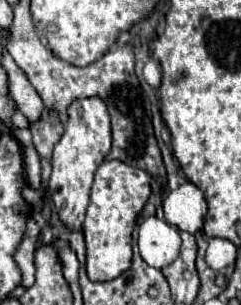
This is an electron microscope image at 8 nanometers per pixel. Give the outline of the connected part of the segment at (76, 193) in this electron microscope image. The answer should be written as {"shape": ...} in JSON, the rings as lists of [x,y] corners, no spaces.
{"shape":[[[100,96],[78,98],[68,106],[68,122],[60,142],[54,146],[52,154],[52,176],[48,182],[50,198],[54,208],[64,224],[70,228],[82,228],[84,214],[88,208],[92,178],[96,168],[104,162],[104,156],[110,152],[110,114]]]}

